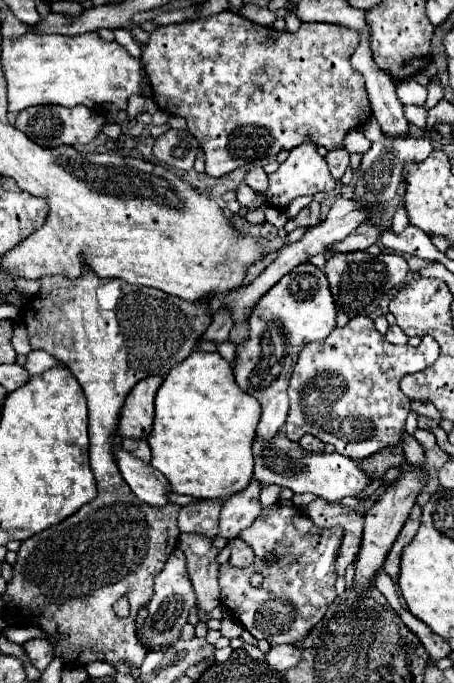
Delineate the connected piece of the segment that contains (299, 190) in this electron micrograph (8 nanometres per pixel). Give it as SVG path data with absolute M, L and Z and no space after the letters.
M304 142L302 146L294 148L286 162L280 164L280 168L274 174L268 174L268 190L262 192L266 202L276 210L286 210L288 204L306 194L318 194L318 192L332 192L336 188L336 180L332 178L326 160L316 152L314 142Z

